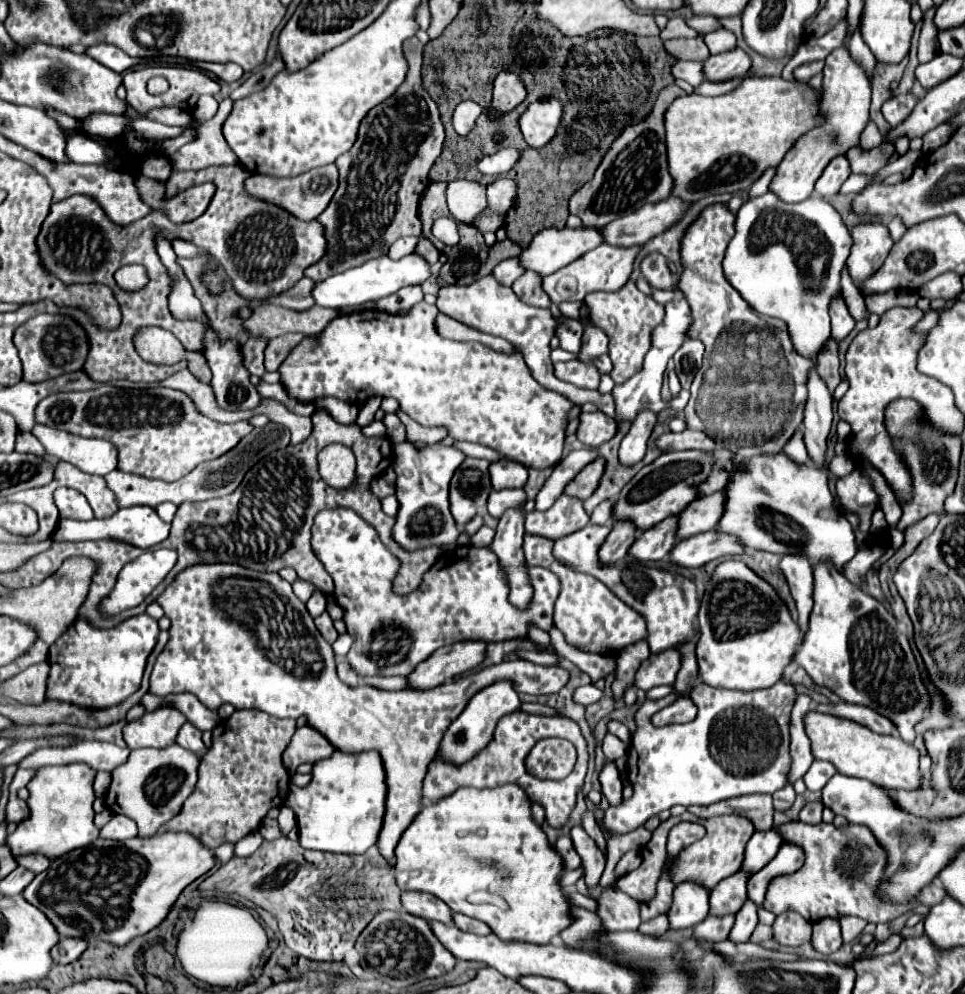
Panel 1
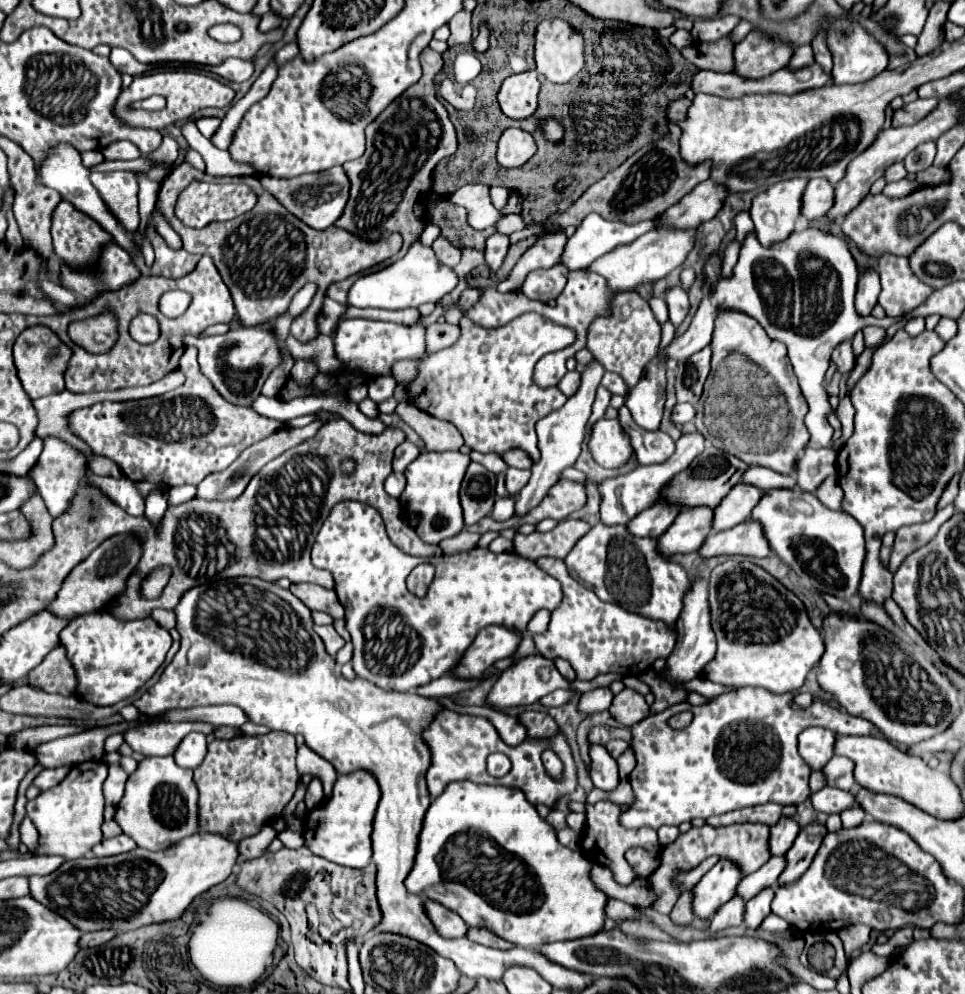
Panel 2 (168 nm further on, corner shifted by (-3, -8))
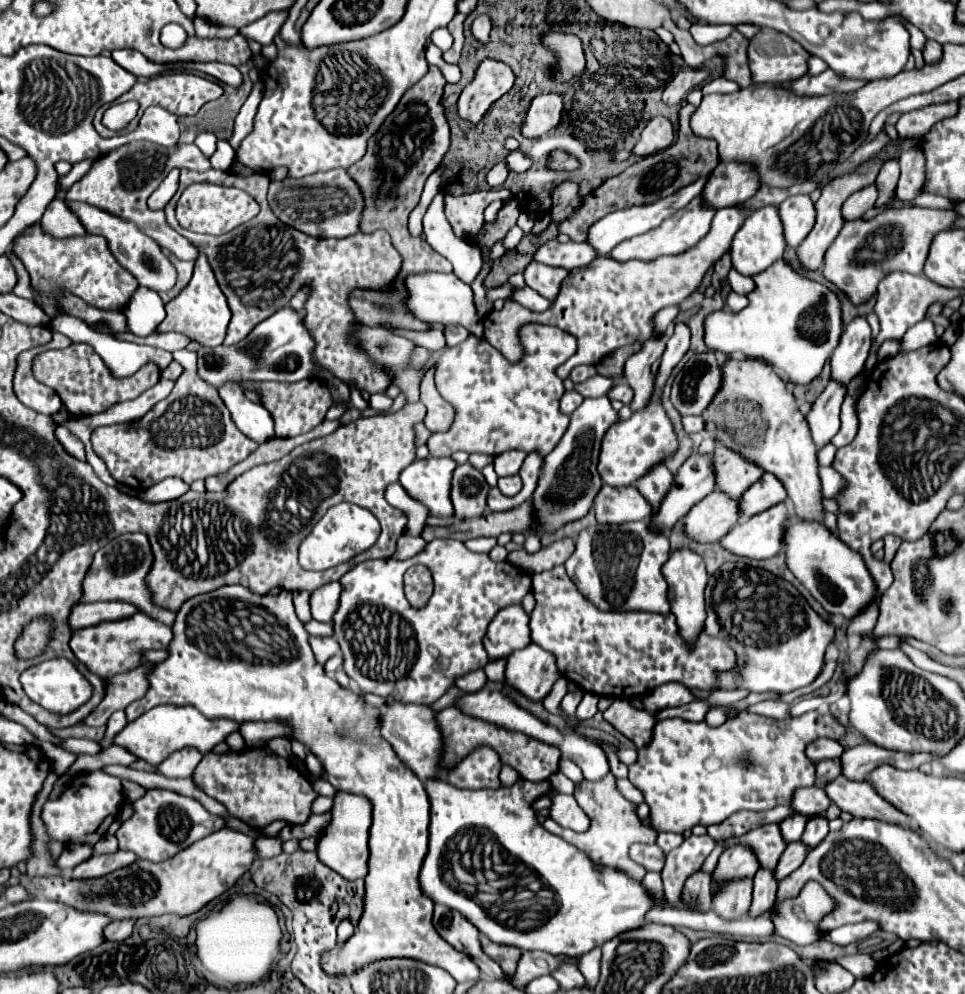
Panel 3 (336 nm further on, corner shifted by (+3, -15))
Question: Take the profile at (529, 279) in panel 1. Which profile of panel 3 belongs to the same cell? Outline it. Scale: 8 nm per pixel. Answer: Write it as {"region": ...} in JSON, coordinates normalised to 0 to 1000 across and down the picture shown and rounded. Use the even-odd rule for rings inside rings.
{"region":[[[551,264],[545,272],[543,272],[543,280],[545,286],[555,292],[560,298],[564,298],[566,302],[574,302],[580,294],[580,286],[582,282],[589,278],[589,272],[584,270],[574,270],[574,268],[566,268],[560,264]]]}

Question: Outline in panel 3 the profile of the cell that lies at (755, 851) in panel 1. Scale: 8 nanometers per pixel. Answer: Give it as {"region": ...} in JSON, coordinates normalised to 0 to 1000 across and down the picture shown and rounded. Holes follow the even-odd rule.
{"region":[[[821,819],[821,821],[817,821],[815,825],[810,825],[808,835],[810,835],[812,845],[815,845],[815,847],[829,845],[835,827],[837,827],[837,821],[831,821],[831,819]]]}

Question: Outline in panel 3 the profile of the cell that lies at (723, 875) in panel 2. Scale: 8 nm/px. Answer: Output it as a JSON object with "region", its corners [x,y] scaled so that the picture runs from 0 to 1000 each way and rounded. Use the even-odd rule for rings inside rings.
{"region":[[[763,849],[754,851],[744,865],[740,875],[740,885],[748,885],[748,881],[781,881],[788,873],[788,867],[779,853]]]}

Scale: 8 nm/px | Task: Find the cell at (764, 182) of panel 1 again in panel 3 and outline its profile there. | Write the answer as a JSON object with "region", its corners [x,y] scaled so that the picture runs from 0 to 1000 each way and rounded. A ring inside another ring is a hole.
{"region":[[[756,274],[754,276],[754,284],[756,284],[756,288],[759,288],[759,292],[763,294],[763,296],[777,296],[779,292],[781,292],[781,282],[779,280],[769,280],[769,278],[765,278],[763,274]]]}

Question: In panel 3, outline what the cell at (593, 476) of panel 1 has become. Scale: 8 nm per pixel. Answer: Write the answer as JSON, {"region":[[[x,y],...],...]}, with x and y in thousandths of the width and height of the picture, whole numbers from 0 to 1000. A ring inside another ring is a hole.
{"region":[[[543,505],[531,513],[522,515],[506,515],[504,519],[489,521],[489,523],[477,523],[470,529],[460,531],[448,531],[441,529],[437,535],[437,541],[441,545],[450,541],[470,541],[470,543],[489,543],[497,539],[518,539],[522,535],[545,535],[549,531],[549,505]]]}

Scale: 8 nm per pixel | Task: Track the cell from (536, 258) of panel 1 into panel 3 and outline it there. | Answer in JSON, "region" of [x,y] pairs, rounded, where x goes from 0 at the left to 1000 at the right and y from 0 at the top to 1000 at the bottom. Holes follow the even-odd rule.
{"region":[[[727,177],[727,179],[723,179],[719,185],[713,185],[711,189],[705,189],[703,193],[698,193],[698,197],[690,197],[688,201],[680,201],[680,203],[674,203],[674,205],[665,205],[665,207],[645,209],[645,211],[638,211],[638,213],[626,217],[624,221],[620,221],[620,223],[611,229],[609,243],[611,243],[616,249],[620,249],[620,254],[622,254],[624,258],[632,256],[642,243],[653,241],[653,239],[657,239],[657,237],[663,237],[663,235],[669,235],[669,233],[682,229],[694,215],[698,215],[703,209],[709,209],[717,199],[721,199],[723,195],[727,195],[732,181],[734,181],[734,177]]]}

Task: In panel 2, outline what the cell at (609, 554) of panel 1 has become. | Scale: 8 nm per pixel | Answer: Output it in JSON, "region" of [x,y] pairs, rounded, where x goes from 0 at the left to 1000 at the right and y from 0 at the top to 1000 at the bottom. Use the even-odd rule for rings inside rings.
{"region":[[[682,504],[649,526],[651,536],[657,540],[678,540],[680,542],[696,528],[703,514],[705,514],[705,510]]]}

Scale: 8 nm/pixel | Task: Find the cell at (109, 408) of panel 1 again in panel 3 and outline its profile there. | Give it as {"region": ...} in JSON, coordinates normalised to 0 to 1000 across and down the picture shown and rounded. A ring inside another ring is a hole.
{"region":[[[184,352],[180,362],[191,368],[189,378],[182,382],[180,392],[168,404],[164,404],[147,423],[145,431],[133,427],[118,427],[99,431],[95,437],[95,449],[99,457],[110,465],[116,481],[133,491],[151,493],[174,479],[187,479],[199,487],[205,481],[234,475],[255,459],[259,459],[267,447],[255,441],[238,421],[226,392],[205,378],[203,354]],[[191,447],[222,447],[216,451],[191,449]]]}

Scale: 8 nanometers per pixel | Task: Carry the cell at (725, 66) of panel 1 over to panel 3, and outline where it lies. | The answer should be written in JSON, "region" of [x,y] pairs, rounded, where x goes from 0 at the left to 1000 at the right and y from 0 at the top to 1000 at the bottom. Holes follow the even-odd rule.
{"region":[[[790,28],[779,40],[775,48],[775,62],[779,70],[779,82],[783,85],[806,85],[806,82],[823,82],[837,74],[837,58],[839,52],[833,50],[825,40],[819,36],[804,32],[800,28]]]}

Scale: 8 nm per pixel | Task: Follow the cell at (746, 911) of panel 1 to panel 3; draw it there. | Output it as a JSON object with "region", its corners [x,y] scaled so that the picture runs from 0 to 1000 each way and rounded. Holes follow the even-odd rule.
{"region":[[[788,873],[781,881],[781,903],[775,920],[779,924],[794,920],[804,907],[804,895],[806,895],[806,885],[802,881],[802,875]]]}

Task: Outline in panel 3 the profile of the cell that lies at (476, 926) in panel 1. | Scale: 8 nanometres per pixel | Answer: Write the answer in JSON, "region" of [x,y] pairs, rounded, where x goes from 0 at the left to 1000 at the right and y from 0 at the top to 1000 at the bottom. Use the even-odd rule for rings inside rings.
{"region":[[[502,940],[497,942],[497,948],[499,948],[499,956],[502,956],[508,964],[512,964],[522,978],[526,978],[526,980],[535,978],[535,970],[537,970],[537,966],[539,966],[539,962],[541,962],[541,956],[539,956],[539,954],[512,950],[512,948],[506,946]]]}

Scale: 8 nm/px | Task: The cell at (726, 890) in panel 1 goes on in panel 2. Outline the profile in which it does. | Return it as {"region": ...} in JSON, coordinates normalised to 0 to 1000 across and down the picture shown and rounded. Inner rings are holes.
{"region":[[[798,862],[796,868],[792,868],[785,876],[773,880],[765,892],[763,892],[763,902],[769,902],[771,906],[777,906],[788,898],[788,894],[794,894],[798,890],[804,890],[804,882],[808,880],[808,874],[812,874],[812,862]]]}

